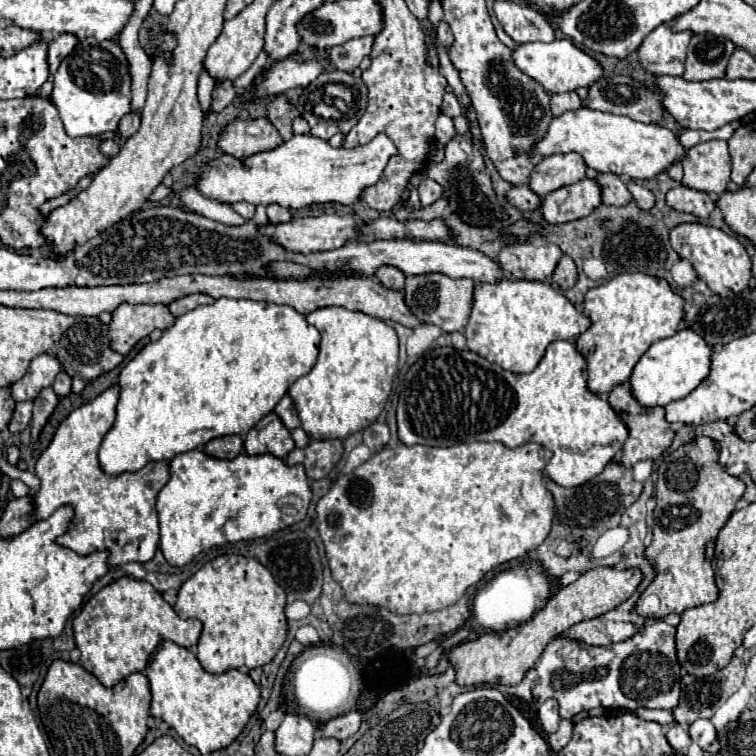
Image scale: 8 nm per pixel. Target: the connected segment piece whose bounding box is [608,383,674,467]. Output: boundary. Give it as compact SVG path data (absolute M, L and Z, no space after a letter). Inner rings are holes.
M628 383L624 385L618 385L610 391L608 395L608 403L612 405L612 409L622 415L620 419L626 423L628 427L628 439L622 447L622 459L620 463L624 467L632 467L634 463L638 461L644 461L644 459L652 459L656 461L672 443L672 437L674 437L674 431L670 429L670 423L664 419L664 409L662 407L640 407L636 401L634 401L634 395L630 393L630 387Z

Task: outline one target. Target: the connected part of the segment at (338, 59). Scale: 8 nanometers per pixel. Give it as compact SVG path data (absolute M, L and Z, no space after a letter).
M358 37L358 39L350 39L342 45L336 45L328 51L328 63L336 69L336 71L348 71L352 73L360 61L370 53L370 45L372 45L374 37Z

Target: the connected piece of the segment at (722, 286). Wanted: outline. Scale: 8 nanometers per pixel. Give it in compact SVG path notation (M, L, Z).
M686 223L678 225L670 231L670 243L674 251L680 255L680 259L688 259L698 277L720 297L732 297L748 289L750 277L752 277L752 261L742 243L736 237L730 237L728 233L716 229L716 227L706 227L700 223Z

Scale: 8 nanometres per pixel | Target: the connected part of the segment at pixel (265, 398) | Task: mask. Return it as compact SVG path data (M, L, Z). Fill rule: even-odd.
M220 297L216 299L212 305L202 305L192 309L186 315L180 315L174 323L174 327L166 329L162 333L162 337L154 343L148 343L120 373L118 385L120 385L120 401L118 401L118 409L116 409L116 421L114 427L108 431L108 435L104 437L102 445L100 445L100 465L108 475L118 475L124 471L138 471L142 469L146 463L150 461L170 461L172 457L176 457L178 453L186 453L190 449L200 449L206 445L206 441L214 439L214 437L222 437L222 435L246 435L266 413L270 413L276 403L284 397L284 393L288 391L288 387L300 379L302 375L306 375L316 359L318 359L318 343L320 343L320 331L310 325L306 321L306 315L298 313L296 309L288 307L288 305L276 305L276 303L260 303L260 301L252 301L252 299L228 299L228 297Z

